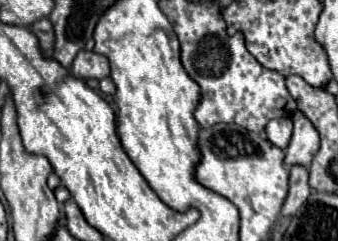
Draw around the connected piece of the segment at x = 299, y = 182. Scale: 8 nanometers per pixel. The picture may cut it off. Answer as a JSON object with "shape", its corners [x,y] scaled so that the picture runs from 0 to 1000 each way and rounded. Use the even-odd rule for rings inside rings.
{"shape":[[[861,689],[855,697],[855,805],[843,822],[843,846],[831,863],[831,896],[867,896],[885,855],[914,822],[914,714],[896,689]]]}

